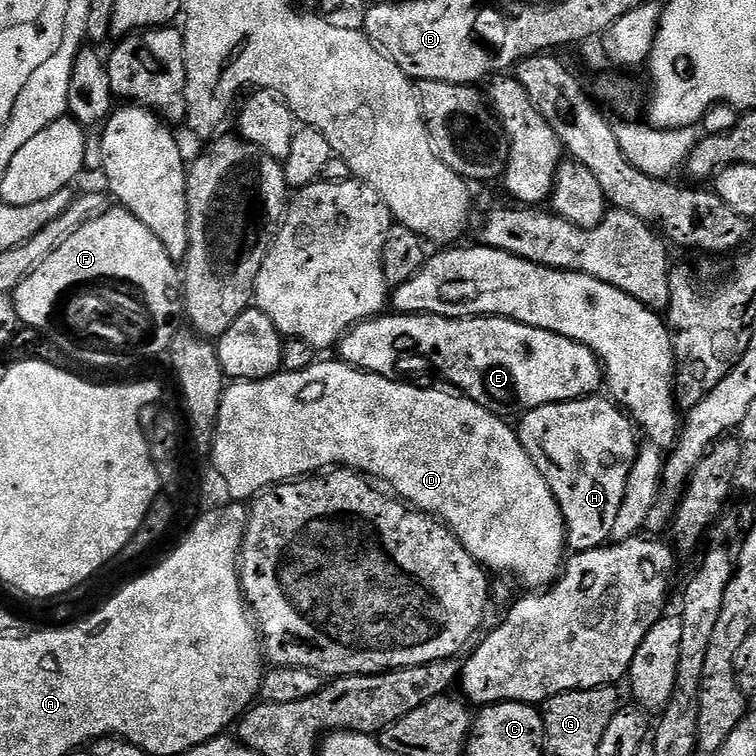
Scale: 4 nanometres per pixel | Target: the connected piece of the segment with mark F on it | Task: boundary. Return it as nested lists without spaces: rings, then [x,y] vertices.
[[[112,206],[109,212],[101,216],[85,219],[81,228],[69,231],[64,241],[59,244],[38,266],[30,273],[15,290],[14,299],[18,318],[25,329],[35,330],[39,324],[48,320],[48,312],[52,312],[52,304],[56,304],[56,296],[72,284],[72,280],[110,280],[110,270],[122,272],[126,280],[168,280],[168,312],[174,310],[174,296],[182,286],[182,272],[177,261],[170,258],[166,246],[134,218],[125,208]]]

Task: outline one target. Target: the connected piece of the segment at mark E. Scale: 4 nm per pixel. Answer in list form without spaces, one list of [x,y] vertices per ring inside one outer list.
[[[388,315],[373,316],[344,333],[338,345],[339,359],[352,368],[391,377],[397,375],[400,356],[429,360],[453,384],[453,389],[497,414],[523,414],[538,406],[583,400],[599,393],[605,383],[600,360],[590,349],[550,330],[519,324],[505,316],[459,320],[445,316]]]

